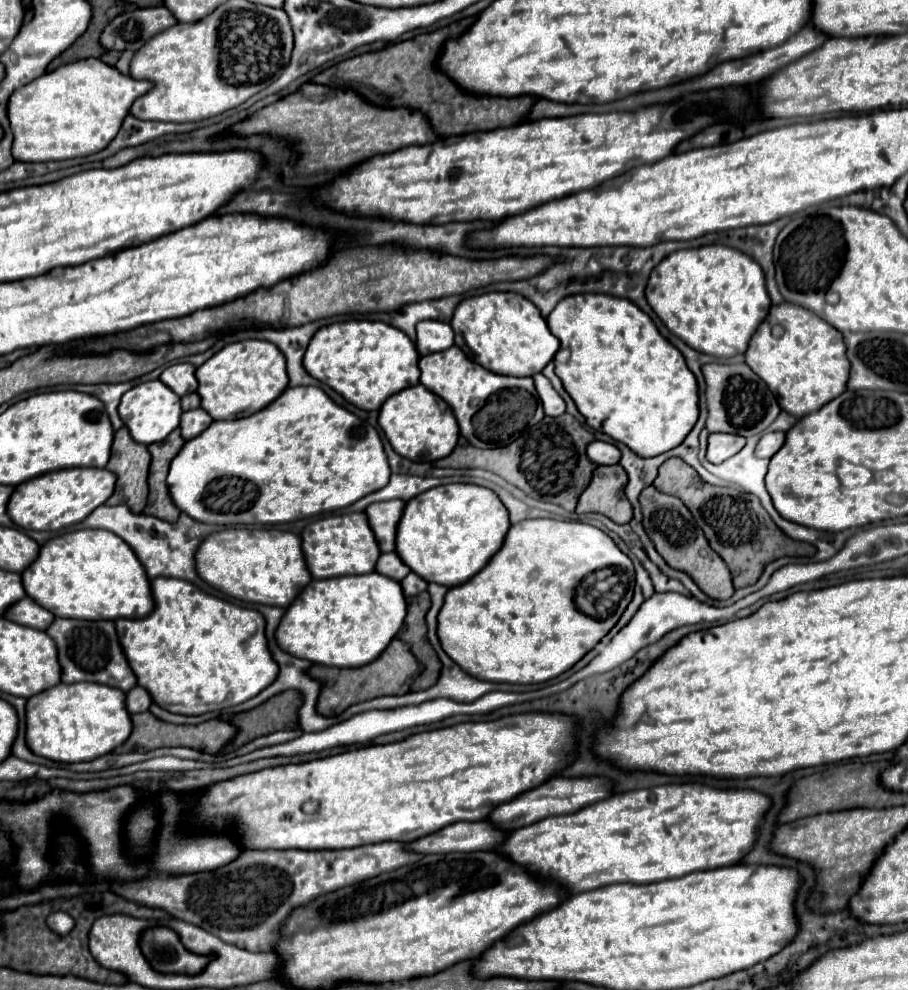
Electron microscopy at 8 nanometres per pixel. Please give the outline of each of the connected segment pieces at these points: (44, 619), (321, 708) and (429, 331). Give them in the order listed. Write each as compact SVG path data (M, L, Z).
M25 596L23 600L17 600L15 604L9 606L9 612L3 614L3 618L29 626L29 628L37 628L37 630L45 630L51 622L53 622L53 614L45 608L41 608L35 600L31 600L29 596Z
M397 638L381 652L381 656L377 660L373 660L371 664L367 664L363 668L337 670L337 668L325 668L321 664L313 664L309 668L309 676L321 682L321 692L317 698L317 712L323 716L337 716L343 710L347 710L349 706L371 700L371 698L405 694L405 692L409 692L411 682L415 680L415 676L419 672L421 672L421 664L413 658L407 644L403 644Z
M423 320L417 324L417 350L421 356L453 346L453 328L447 322Z

